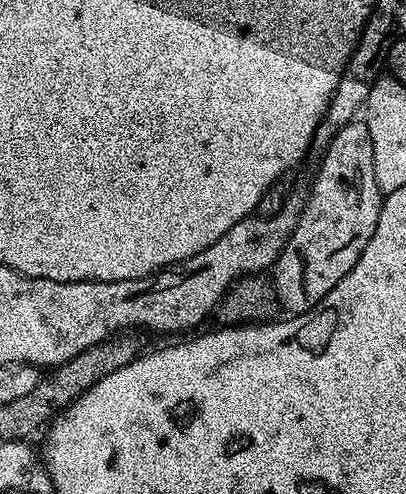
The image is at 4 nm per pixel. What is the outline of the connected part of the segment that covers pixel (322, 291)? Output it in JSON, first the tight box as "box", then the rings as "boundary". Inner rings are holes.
{"box":[270,121,382,313],"boundary":[[[364,121],[344,126],[322,153],[312,192],[307,192],[304,212],[270,278],[279,306],[285,312],[299,313],[316,307],[354,269],[366,241],[374,237],[382,194],[375,180],[373,141]]]}

